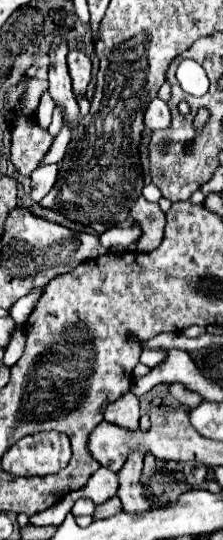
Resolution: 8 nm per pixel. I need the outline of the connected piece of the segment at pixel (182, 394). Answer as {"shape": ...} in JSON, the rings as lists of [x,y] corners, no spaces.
{"shape":[[[169,384],[169,394],[171,394],[179,404],[183,404],[183,406],[187,406],[187,408],[195,408],[195,406],[199,406],[201,400],[203,400],[199,394],[195,394],[195,392],[187,390],[185,386],[179,386],[179,384]]]}

